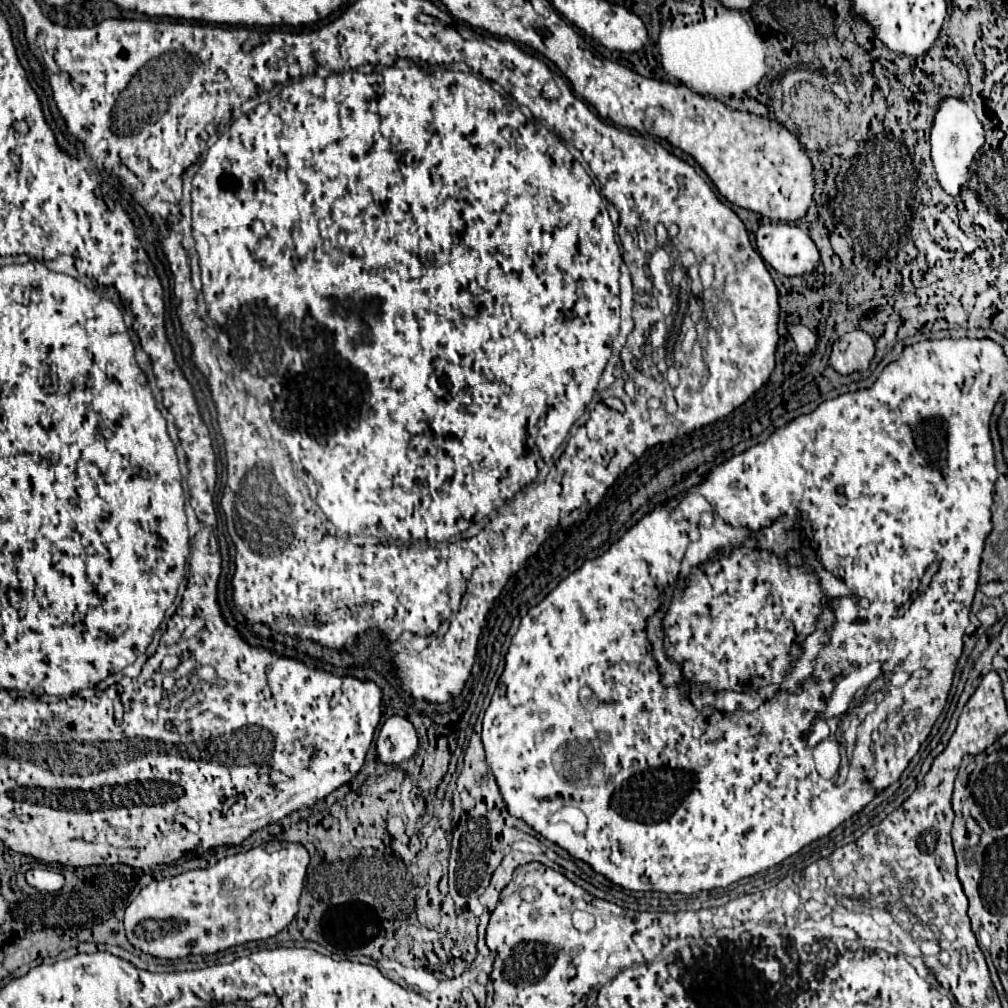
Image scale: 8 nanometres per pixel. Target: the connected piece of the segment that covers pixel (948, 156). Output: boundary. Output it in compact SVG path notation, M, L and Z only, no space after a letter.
M944 98L940 100L930 140L932 140L932 162L936 170L936 180L946 194L956 198L970 180L970 166L984 144L984 128L978 122L970 104L966 104L960 98Z

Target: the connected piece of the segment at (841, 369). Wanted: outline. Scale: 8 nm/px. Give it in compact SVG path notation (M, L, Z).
M854 330L844 334L834 344L830 362L838 374L848 376L848 374L866 370L874 358L874 352L876 352L874 340L866 332Z

